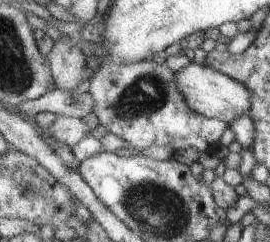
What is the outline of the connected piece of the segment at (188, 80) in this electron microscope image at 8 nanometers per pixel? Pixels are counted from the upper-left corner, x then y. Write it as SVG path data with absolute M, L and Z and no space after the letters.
M194 62L188 67L176 73L178 77L178 89L186 97L186 103L194 111L208 116L209 118L218 118L226 122L228 126L234 123L236 119L250 114L250 105L252 105L252 96L248 87L224 73L216 71L214 68L205 65L198 65Z

